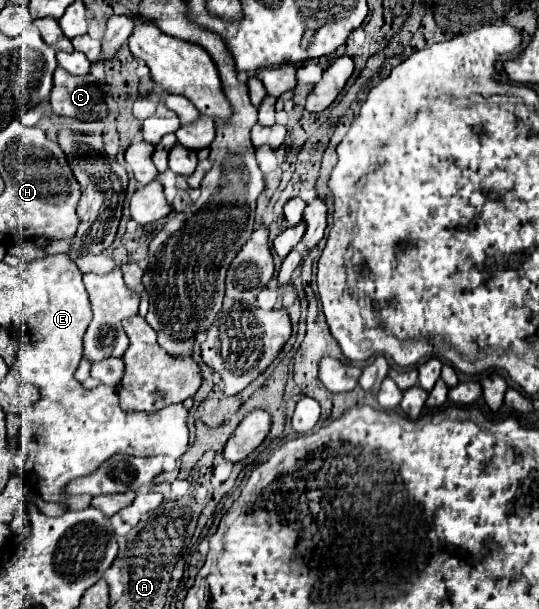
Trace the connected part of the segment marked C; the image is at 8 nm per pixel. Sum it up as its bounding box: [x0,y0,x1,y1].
[50,66,108,122]

